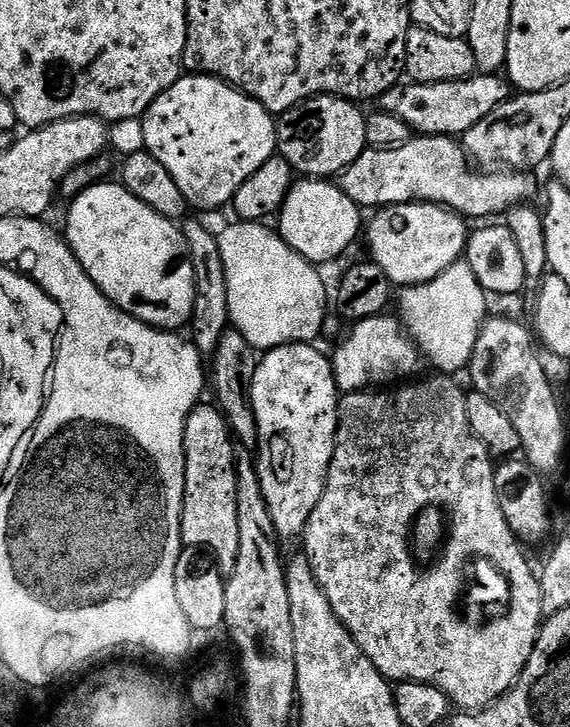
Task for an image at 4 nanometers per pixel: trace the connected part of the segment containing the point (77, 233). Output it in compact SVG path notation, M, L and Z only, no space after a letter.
M96 182L72 204L66 239L76 261L116 308L161 330L180 330L192 318L194 268L181 229L138 202L119 182Z

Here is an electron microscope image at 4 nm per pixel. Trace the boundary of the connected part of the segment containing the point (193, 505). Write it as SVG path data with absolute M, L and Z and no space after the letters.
M197 403L184 419L186 490L180 539L185 545L207 550L221 573L227 574L234 570L234 562L238 558L237 445L224 413L219 407L204 403Z

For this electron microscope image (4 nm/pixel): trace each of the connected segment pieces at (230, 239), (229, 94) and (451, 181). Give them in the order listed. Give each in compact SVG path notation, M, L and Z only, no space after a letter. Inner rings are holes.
M260 222L235 223L218 236L222 264L225 266L231 327L261 353L287 344L311 344L319 341L320 331L324 328L324 315L330 312L330 292L324 289L321 269L295 252L280 237L279 231L272 229L271 232L268 226Z
M195 74L181 75L180 79L174 82L174 86L170 86L164 93L153 102L148 111L142 117L145 130L145 149L151 156L158 158L158 162L162 162L162 166L166 166L166 170L170 170L170 178L174 178L174 182L178 182L178 190L182 190L182 194L188 199L189 205L193 209L196 208L220 208L231 205L234 194L238 194L238 186L242 186L242 182L246 182L246 178L250 178L250 174L254 174L254 170L266 166L266 162L272 156L277 155L276 151L276 120L273 113L257 102L254 98L250 98L244 92L240 92L237 88L231 88L224 80L220 80L217 76L198 76Z
M417 135L407 140L401 148L365 148L364 153L348 167L348 171L339 177L338 183L341 190L364 210L368 208L376 210L389 204L423 202L438 204L441 208L471 218L471 216L492 216L495 212L504 214L517 204L535 201L536 180L532 177L535 175L524 170L488 170L483 176L480 172L471 172L467 163L469 164L469 161L466 159L463 147L453 137Z

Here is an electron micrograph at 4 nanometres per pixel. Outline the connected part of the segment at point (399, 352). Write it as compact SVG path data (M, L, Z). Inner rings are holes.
M381 314L368 320L355 321L349 327L352 329L349 330L348 337L337 346L336 353L331 353L332 373L341 393L363 392L373 386L391 385L401 378L411 377L408 375L415 370L416 363L421 363L422 357L416 341L409 337L403 323L395 315L388 315Z

